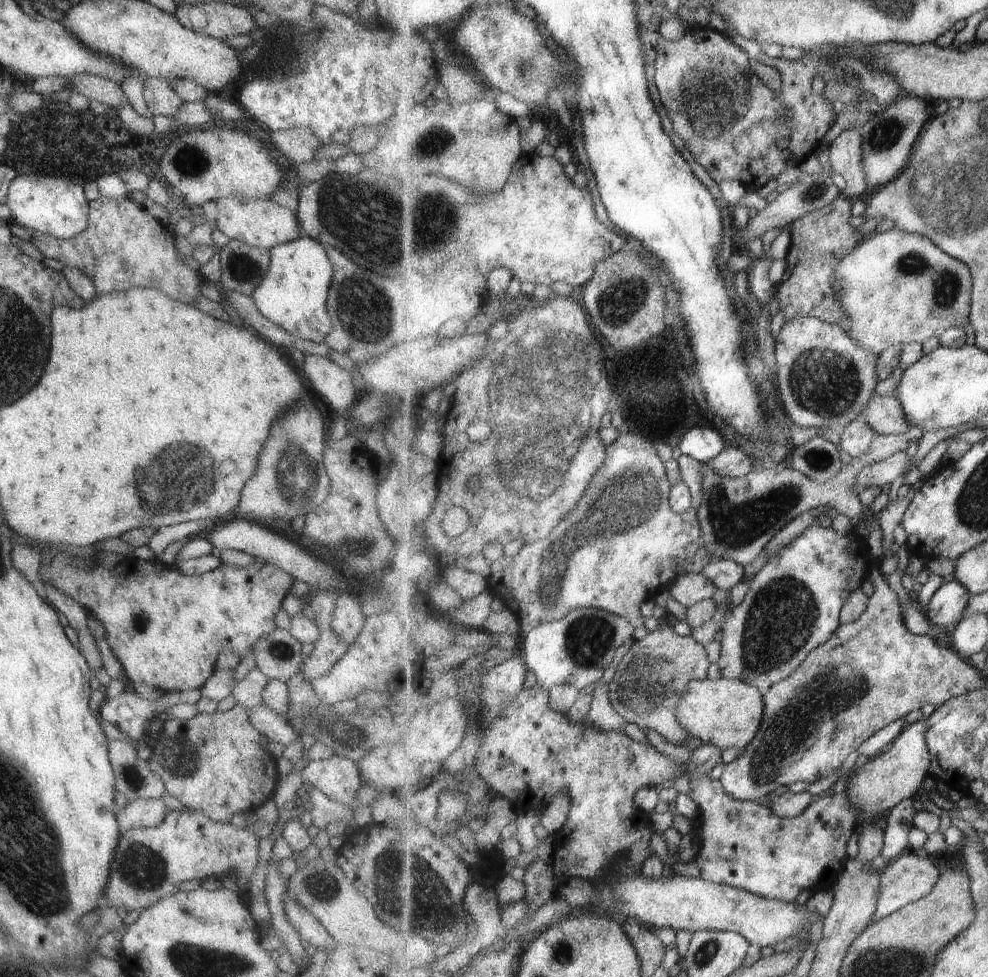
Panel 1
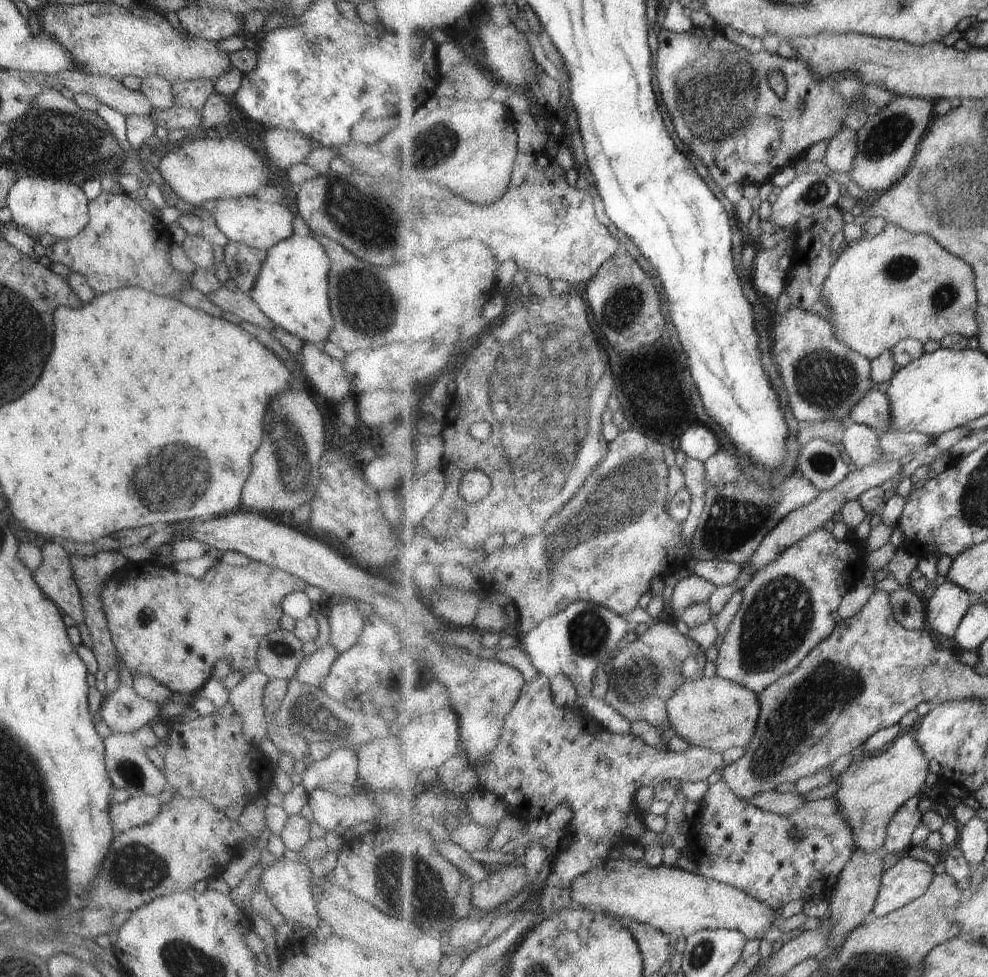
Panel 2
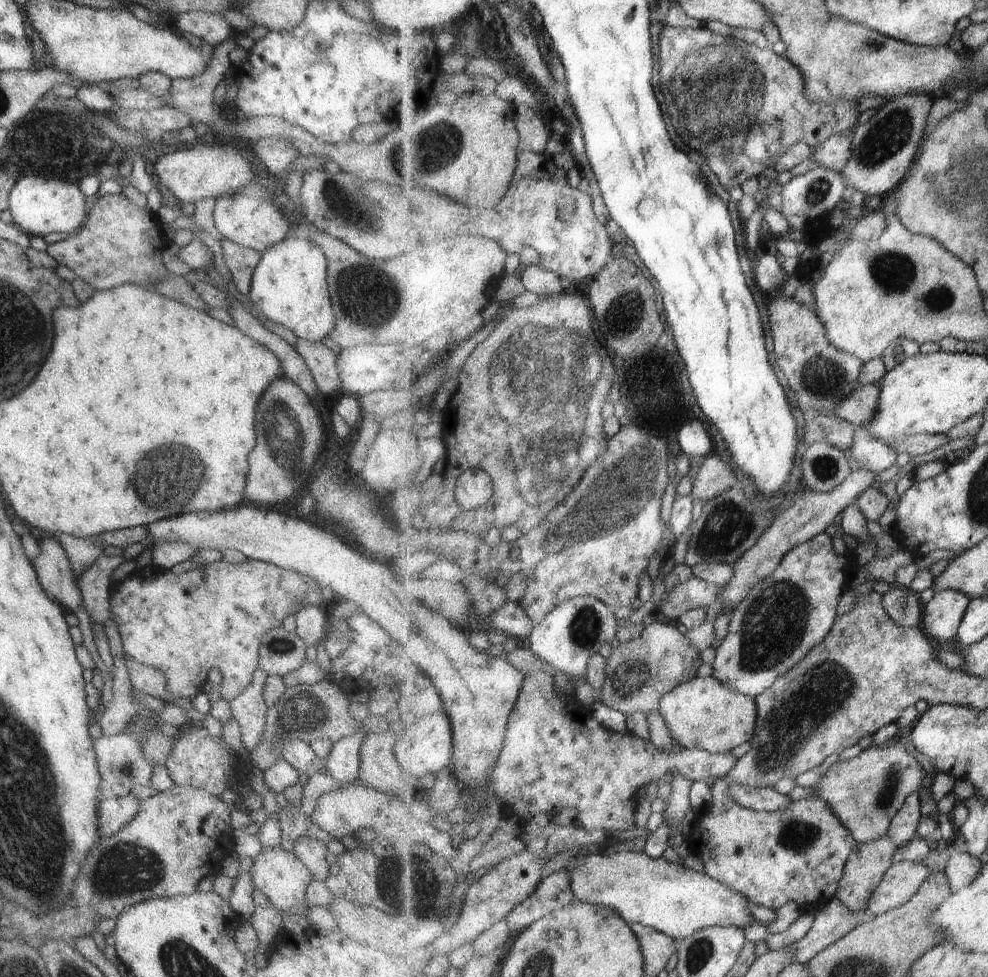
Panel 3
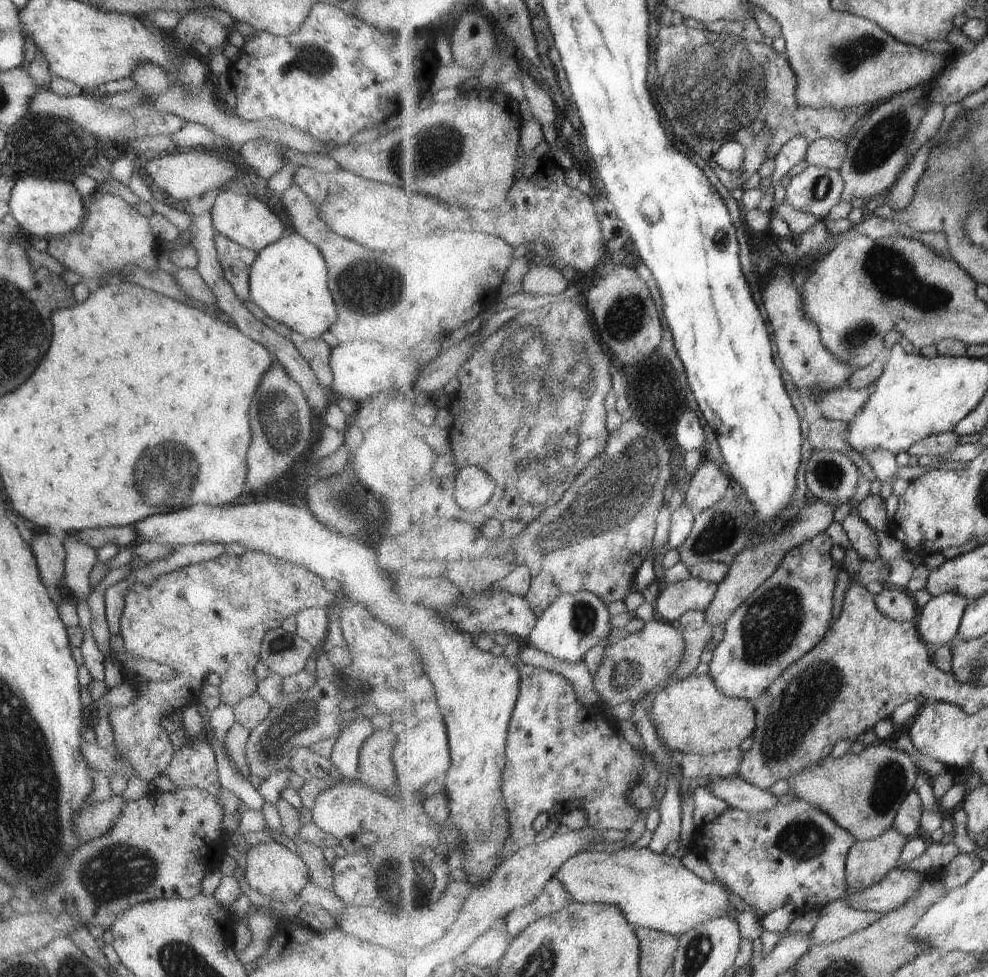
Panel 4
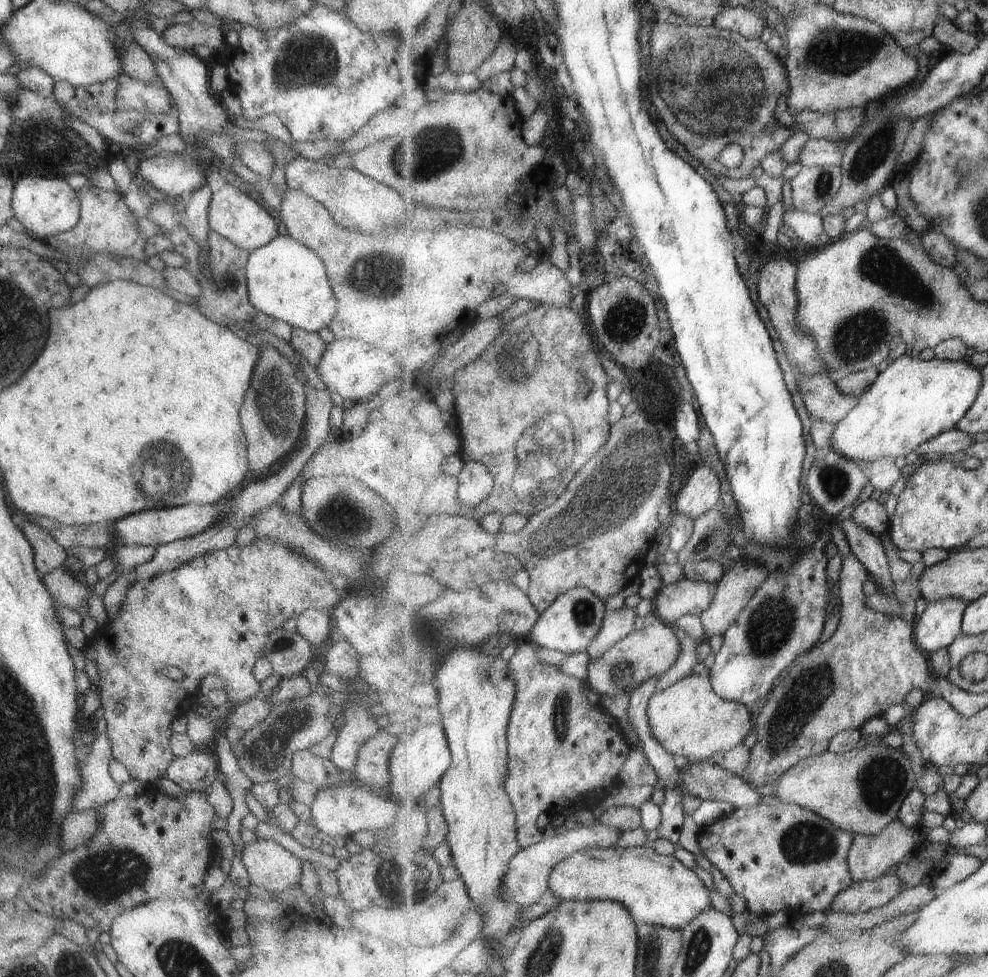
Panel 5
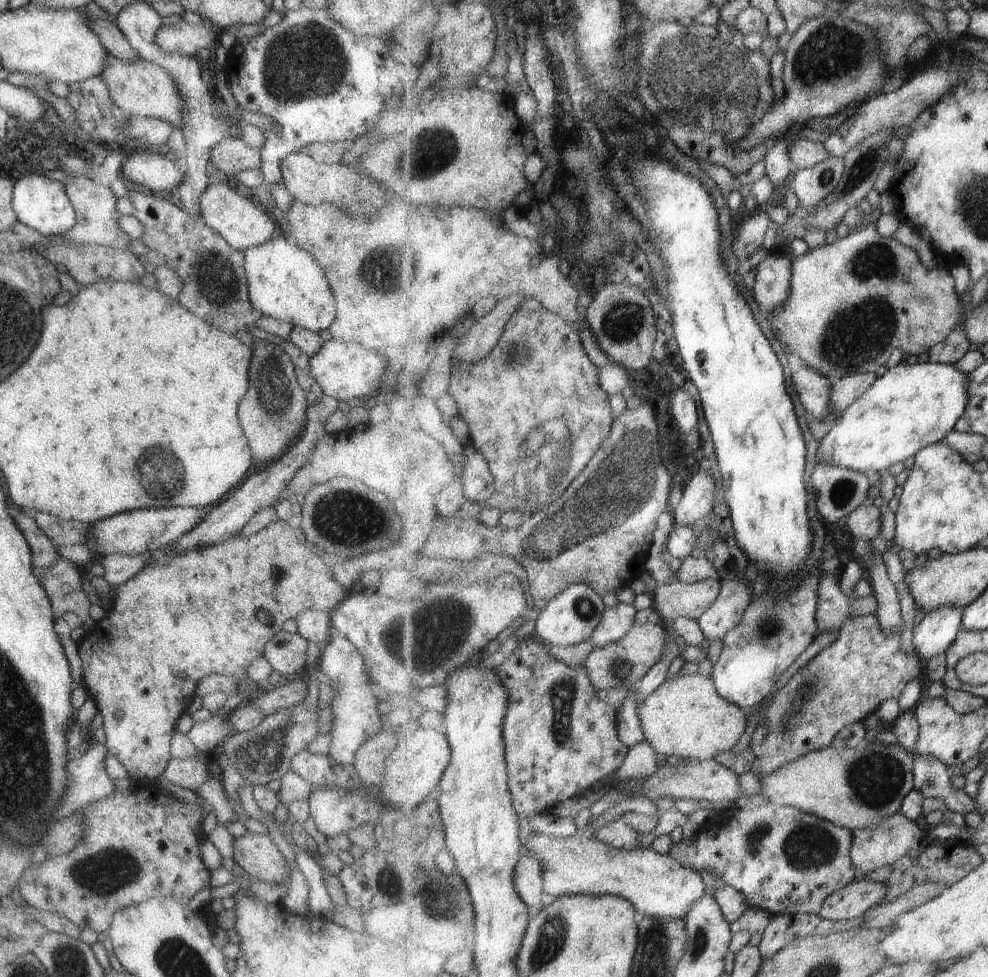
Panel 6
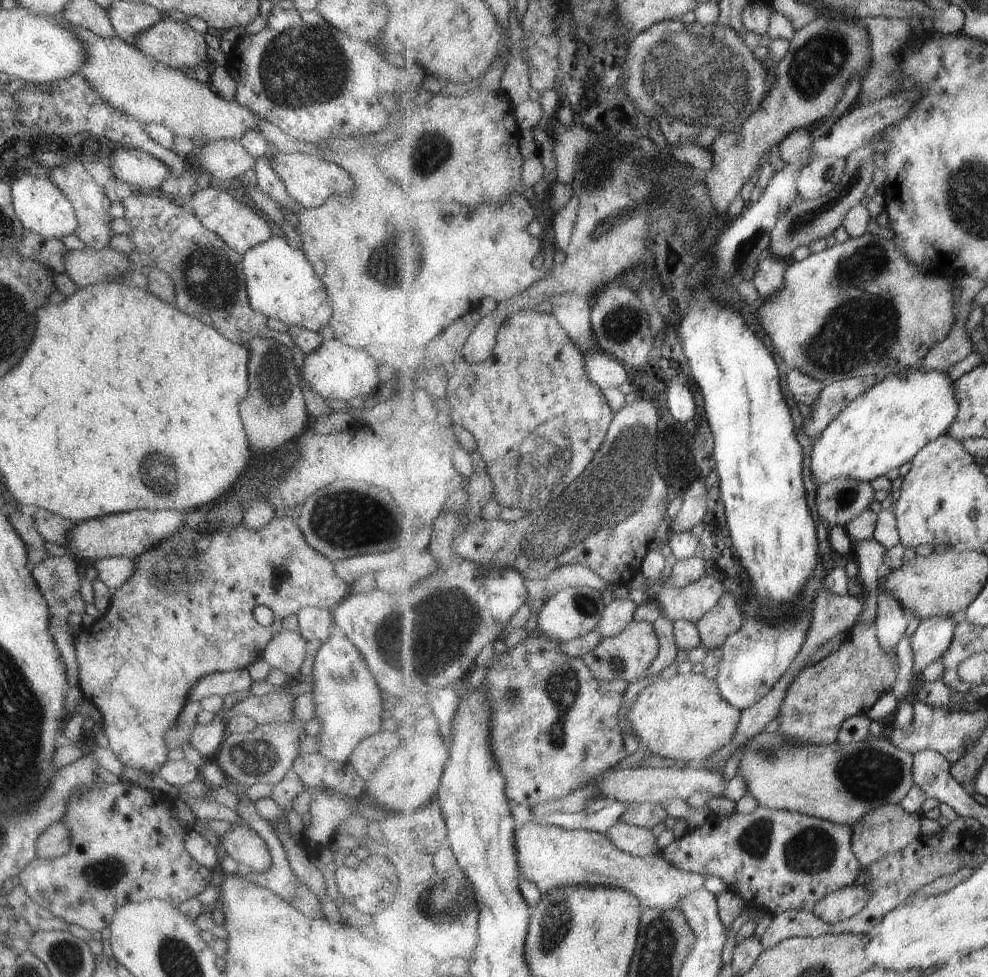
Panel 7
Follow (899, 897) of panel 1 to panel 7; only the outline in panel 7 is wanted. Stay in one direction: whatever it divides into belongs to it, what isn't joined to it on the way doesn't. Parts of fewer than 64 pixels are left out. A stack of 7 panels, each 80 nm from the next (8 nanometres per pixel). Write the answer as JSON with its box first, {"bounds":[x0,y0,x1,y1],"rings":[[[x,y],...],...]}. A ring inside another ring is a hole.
{"bounds":[814,886,872,924],"rings":[[[848,886],[824,896],[814,913],[829,924],[838,923],[859,914],[868,904],[872,893],[864,886]]]}

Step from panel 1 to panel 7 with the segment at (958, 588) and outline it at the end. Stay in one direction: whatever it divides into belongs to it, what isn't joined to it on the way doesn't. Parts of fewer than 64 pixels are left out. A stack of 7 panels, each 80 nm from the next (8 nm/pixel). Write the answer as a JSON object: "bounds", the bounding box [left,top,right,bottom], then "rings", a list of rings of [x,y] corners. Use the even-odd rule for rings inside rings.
{"bounds":[909,617,956,677],"rings":[[[933,617],[921,621],[909,638],[913,650],[913,671],[920,677],[924,668],[943,658],[952,645],[956,632],[953,617]]]}

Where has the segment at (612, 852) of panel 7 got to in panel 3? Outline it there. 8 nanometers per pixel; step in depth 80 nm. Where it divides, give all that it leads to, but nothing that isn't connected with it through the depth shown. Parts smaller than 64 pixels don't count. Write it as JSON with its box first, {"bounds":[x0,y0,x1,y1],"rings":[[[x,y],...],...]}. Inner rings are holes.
{"bounds":[568,850,753,942],"rings":[[[645,850],[621,851],[612,856],[605,856],[601,852],[591,853],[577,859],[576,863],[568,868],[568,873],[570,874],[570,889],[575,900],[608,906],[616,910],[628,923],[653,927],[678,942],[704,928],[735,925],[743,929],[749,926],[749,921],[753,920],[749,914],[749,906],[747,906],[749,900],[736,890],[705,873],[697,873],[695,870],[685,868],[681,862],[670,862],[664,857],[653,858]]]}

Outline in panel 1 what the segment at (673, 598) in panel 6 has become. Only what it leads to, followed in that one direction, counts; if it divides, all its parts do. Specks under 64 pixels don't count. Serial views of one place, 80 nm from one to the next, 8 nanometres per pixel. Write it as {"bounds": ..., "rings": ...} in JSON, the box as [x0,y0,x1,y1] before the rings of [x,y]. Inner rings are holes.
{"bounds":[669,573,717,609],"rings":[[[703,573],[681,575],[669,588],[670,596],[686,609],[705,599],[713,598],[715,592],[717,592],[716,583]]]}

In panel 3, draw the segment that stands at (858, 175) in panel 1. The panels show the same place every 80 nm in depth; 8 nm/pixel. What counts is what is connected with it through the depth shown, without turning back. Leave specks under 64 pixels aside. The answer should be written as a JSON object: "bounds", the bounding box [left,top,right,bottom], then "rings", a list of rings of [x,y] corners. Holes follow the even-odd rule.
{"bounds":[812,132,853,172],"rings":[[[853,132],[828,138],[815,147],[812,158],[818,166],[843,172],[852,155],[852,138]]]}

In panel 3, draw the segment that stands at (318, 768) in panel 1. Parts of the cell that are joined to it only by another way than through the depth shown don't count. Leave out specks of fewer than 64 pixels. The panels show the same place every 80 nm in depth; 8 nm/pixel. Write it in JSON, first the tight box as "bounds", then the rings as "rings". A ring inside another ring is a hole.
{"bounds":[326,729,367,784],"rings":[[[363,729],[356,730],[349,736],[341,737],[332,743],[326,756],[326,774],[339,784],[353,783],[358,778],[360,742],[367,736]]]}

